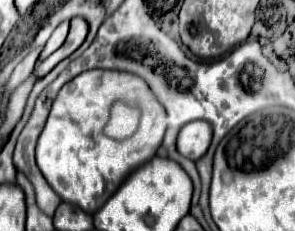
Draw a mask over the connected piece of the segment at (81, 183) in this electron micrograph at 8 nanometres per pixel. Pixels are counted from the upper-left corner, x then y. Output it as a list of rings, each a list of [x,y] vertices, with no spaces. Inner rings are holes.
[[[92,69],[68,81],[52,103],[46,125],[36,143],[36,163],[48,185],[62,201],[78,205],[86,213],[96,213],[140,165],[156,155],[166,131],[164,107],[138,75],[126,71]],[[116,101],[140,109],[140,123],[134,135],[112,139],[104,133],[110,109]]]

